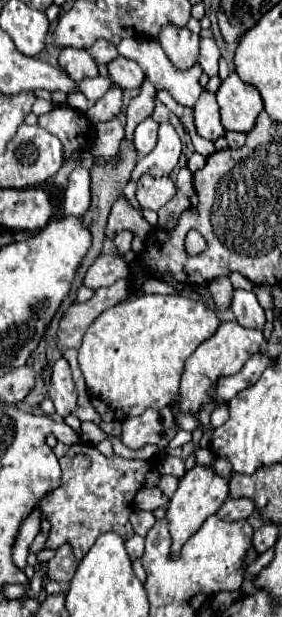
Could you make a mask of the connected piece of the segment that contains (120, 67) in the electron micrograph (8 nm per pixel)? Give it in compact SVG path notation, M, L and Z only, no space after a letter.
M124 56L114 58L108 64L108 72L110 72L112 82L116 82L122 90L124 88L140 88L142 80L144 80L142 68L134 60L128 60Z

